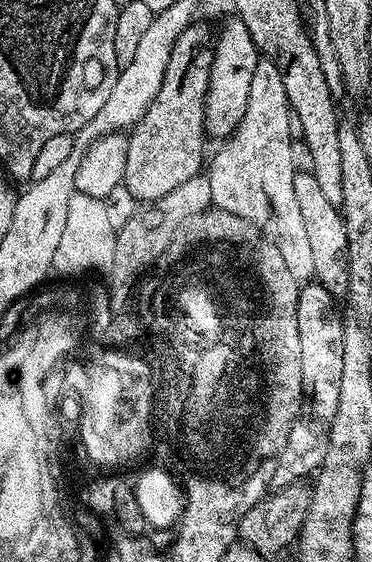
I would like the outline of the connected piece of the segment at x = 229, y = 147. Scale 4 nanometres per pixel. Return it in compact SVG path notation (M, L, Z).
M276 59L259 60L249 73L247 110L243 112L243 118L236 130L220 141L221 149L214 156L212 153L208 161L211 201L217 208L247 218L249 224L254 224L266 240L277 247L291 274L295 274L299 282L309 282L314 279L315 261L299 202L295 199L295 141L289 125L291 105L287 90L283 90L283 74Z

